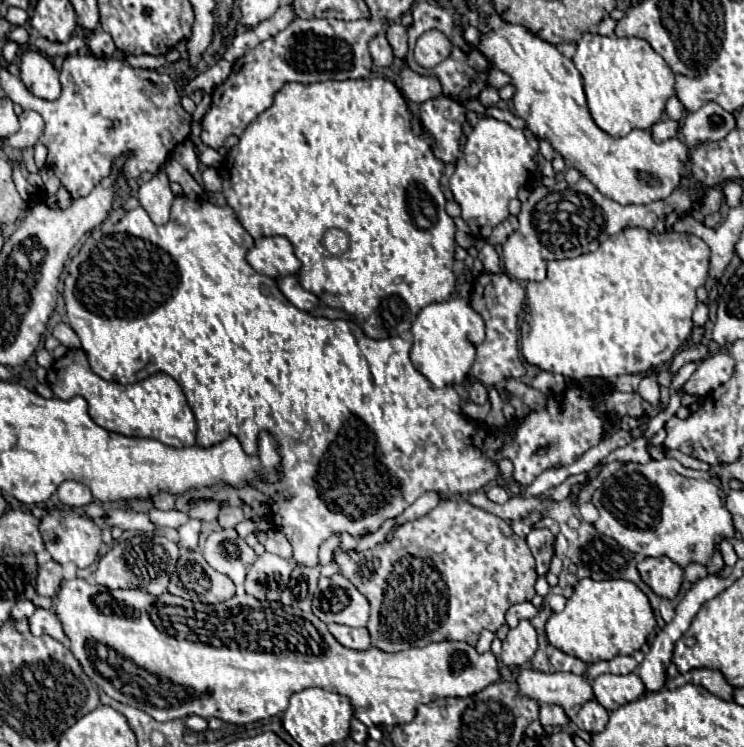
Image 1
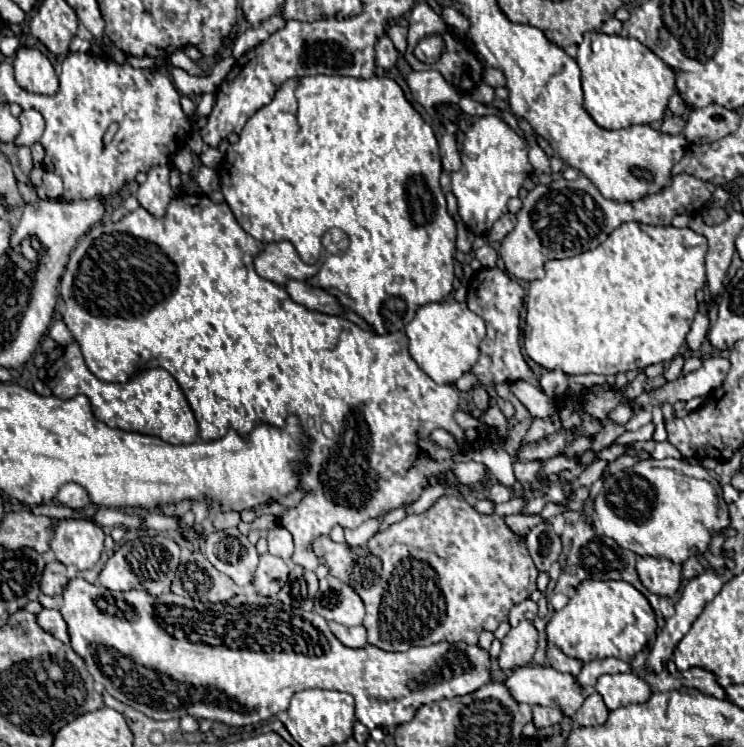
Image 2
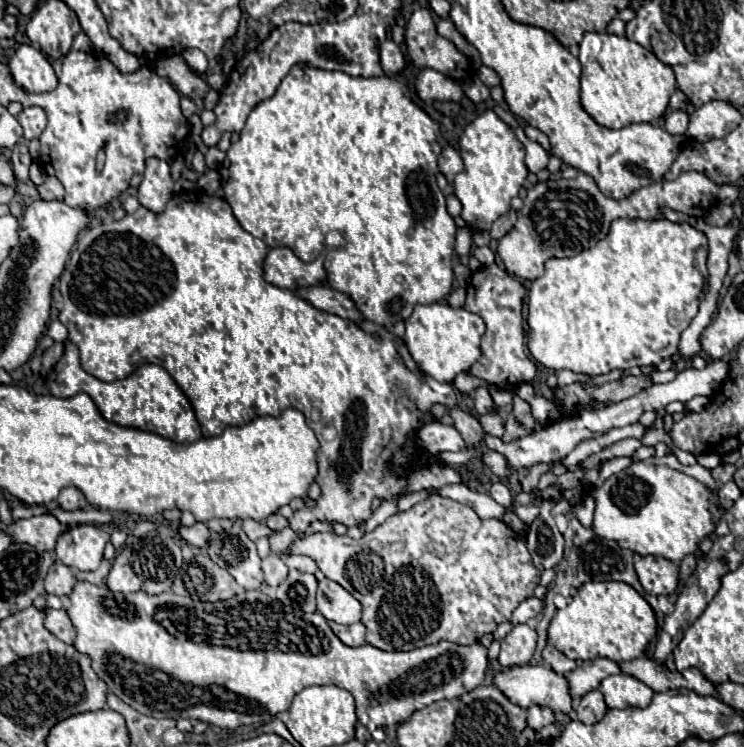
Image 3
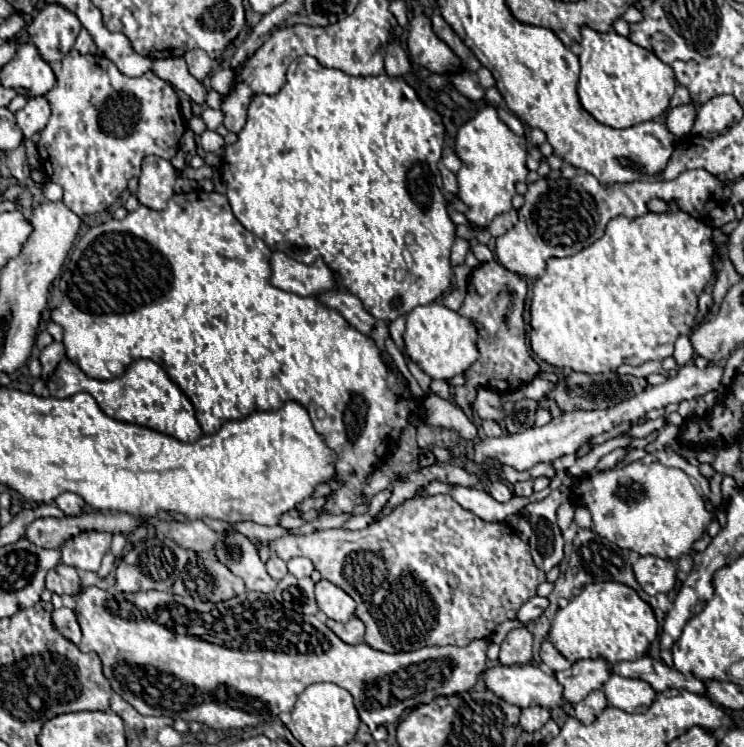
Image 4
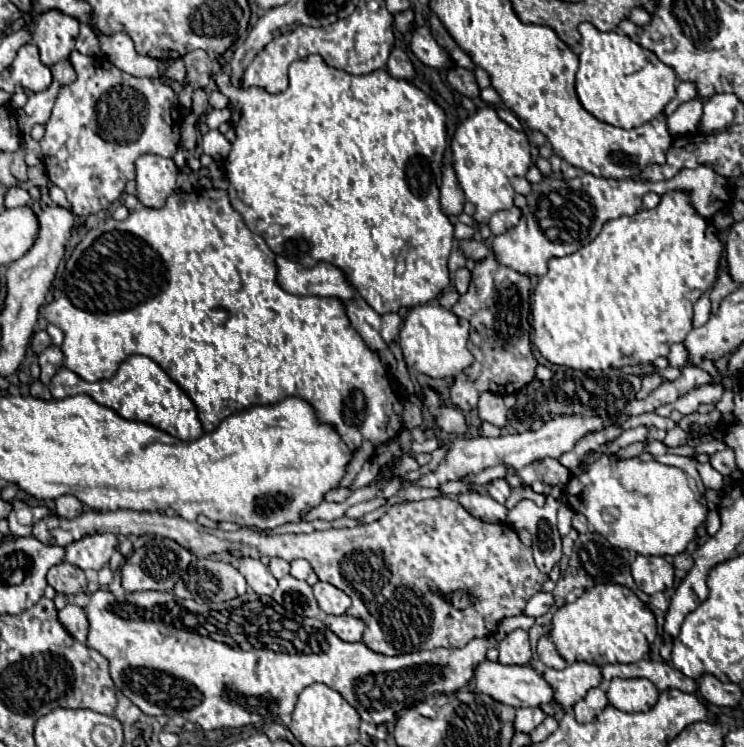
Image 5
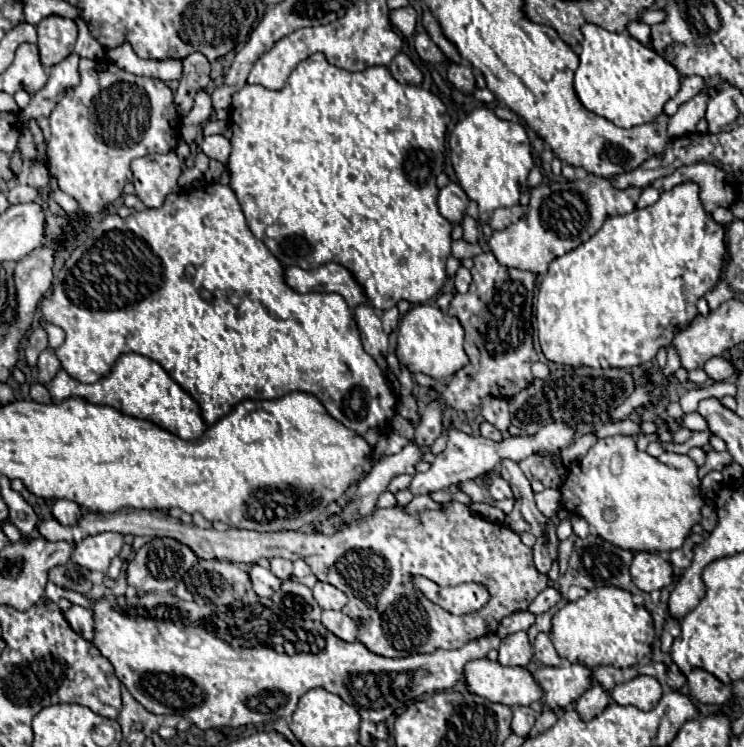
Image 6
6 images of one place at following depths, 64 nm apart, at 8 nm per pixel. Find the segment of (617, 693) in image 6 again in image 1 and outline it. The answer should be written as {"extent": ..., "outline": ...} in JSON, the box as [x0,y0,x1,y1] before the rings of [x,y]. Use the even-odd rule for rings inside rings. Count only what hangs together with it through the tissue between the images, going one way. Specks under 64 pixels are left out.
{"extent":[592,672,646,712],"outline":[[[634,672],[626,676],[602,674],[592,682],[592,690],[596,700],[610,712],[646,694],[646,686],[642,686],[640,676]]]}

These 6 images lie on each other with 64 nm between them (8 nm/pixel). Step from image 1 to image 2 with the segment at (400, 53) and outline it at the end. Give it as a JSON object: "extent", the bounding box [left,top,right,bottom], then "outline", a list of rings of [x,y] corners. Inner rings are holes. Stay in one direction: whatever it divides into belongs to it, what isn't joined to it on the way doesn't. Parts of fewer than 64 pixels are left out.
{"extent":[388,24,406,52],"outline":[[[392,24],[390,30],[388,30],[388,38],[394,42],[394,46],[396,46],[398,52],[406,50],[406,28],[402,28],[398,24]]]}

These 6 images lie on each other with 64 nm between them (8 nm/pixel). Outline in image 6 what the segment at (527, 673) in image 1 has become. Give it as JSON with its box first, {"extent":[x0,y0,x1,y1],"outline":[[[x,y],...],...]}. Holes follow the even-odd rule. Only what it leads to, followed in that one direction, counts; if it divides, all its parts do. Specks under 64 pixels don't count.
{"extent":[462,658,542,706],"outline":[[[488,658],[468,662],[466,670],[462,670],[462,680],[468,692],[478,694],[490,702],[506,704],[506,706],[530,706],[532,702],[538,702],[542,698],[542,690],[528,670],[502,666],[500,662],[492,662]]]}

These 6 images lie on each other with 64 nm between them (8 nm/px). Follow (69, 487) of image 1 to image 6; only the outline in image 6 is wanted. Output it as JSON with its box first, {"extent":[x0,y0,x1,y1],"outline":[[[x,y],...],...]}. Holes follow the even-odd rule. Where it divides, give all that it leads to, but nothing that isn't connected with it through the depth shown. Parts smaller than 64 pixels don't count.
{"extent":[52,500,82,526],"outline":[[[56,500],[52,508],[52,516],[62,524],[62,526],[76,526],[78,518],[82,516],[82,510],[76,502],[72,500]]]}

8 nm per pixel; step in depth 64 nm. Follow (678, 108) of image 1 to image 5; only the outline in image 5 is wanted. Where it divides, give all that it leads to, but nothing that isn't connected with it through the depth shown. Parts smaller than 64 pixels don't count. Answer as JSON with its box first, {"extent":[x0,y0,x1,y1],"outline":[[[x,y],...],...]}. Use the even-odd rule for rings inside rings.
{"extent":[664,82,698,116],"outline":[[[678,82],[678,88],[676,88],[676,98],[670,100],[664,108],[664,114],[670,116],[680,104],[688,102],[688,100],[694,100],[698,98],[698,90],[696,90],[696,84],[694,82]]]}

